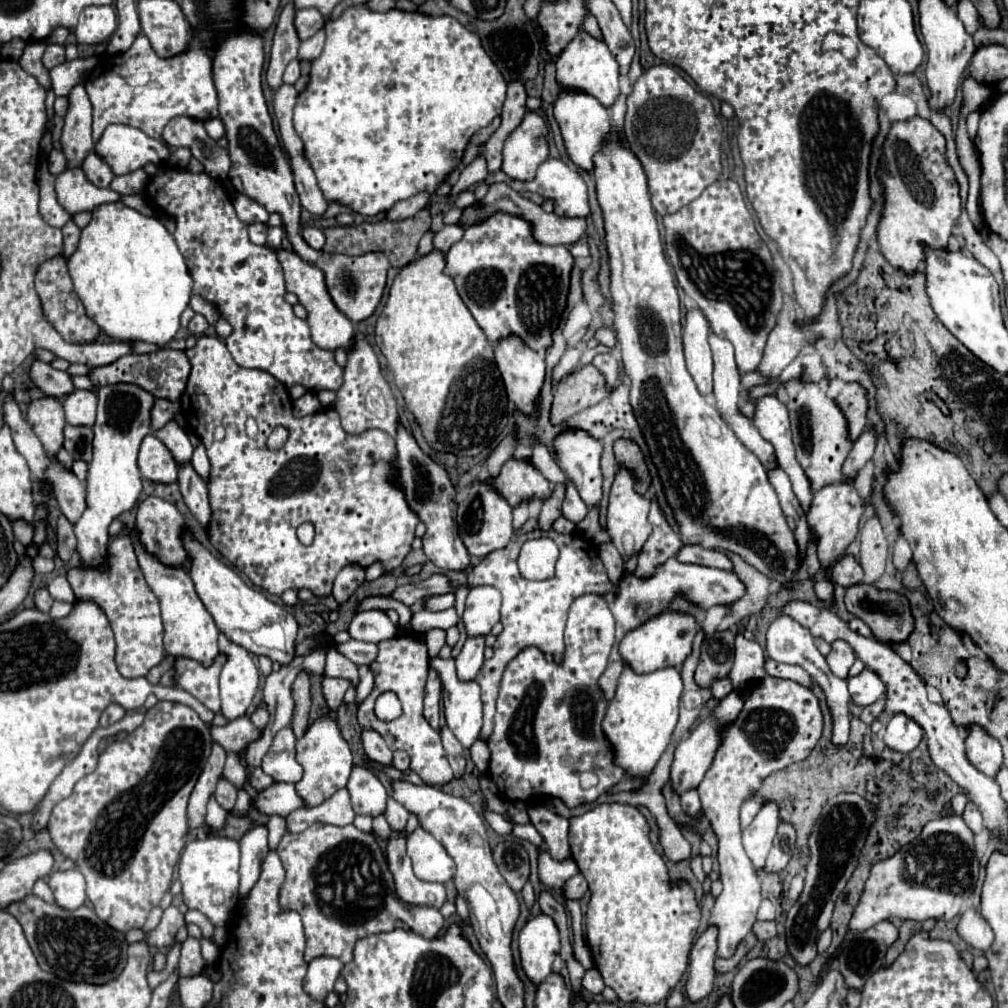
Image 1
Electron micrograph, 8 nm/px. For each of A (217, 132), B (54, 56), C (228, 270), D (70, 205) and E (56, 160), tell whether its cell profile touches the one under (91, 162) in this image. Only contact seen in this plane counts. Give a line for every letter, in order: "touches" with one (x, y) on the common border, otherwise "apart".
A: apart
B: apart
C: apart
D: touches (90, 181)
E: apart

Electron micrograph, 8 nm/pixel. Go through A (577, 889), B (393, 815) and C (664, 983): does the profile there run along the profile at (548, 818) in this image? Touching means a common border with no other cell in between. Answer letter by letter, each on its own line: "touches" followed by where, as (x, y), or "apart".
A: apart
B: apart
C: touches (568, 839)

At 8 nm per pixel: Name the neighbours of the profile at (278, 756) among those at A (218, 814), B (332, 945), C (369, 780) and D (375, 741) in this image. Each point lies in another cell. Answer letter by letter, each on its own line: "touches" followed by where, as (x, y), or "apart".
A: apart
B: apart
C: apart
D: apart

